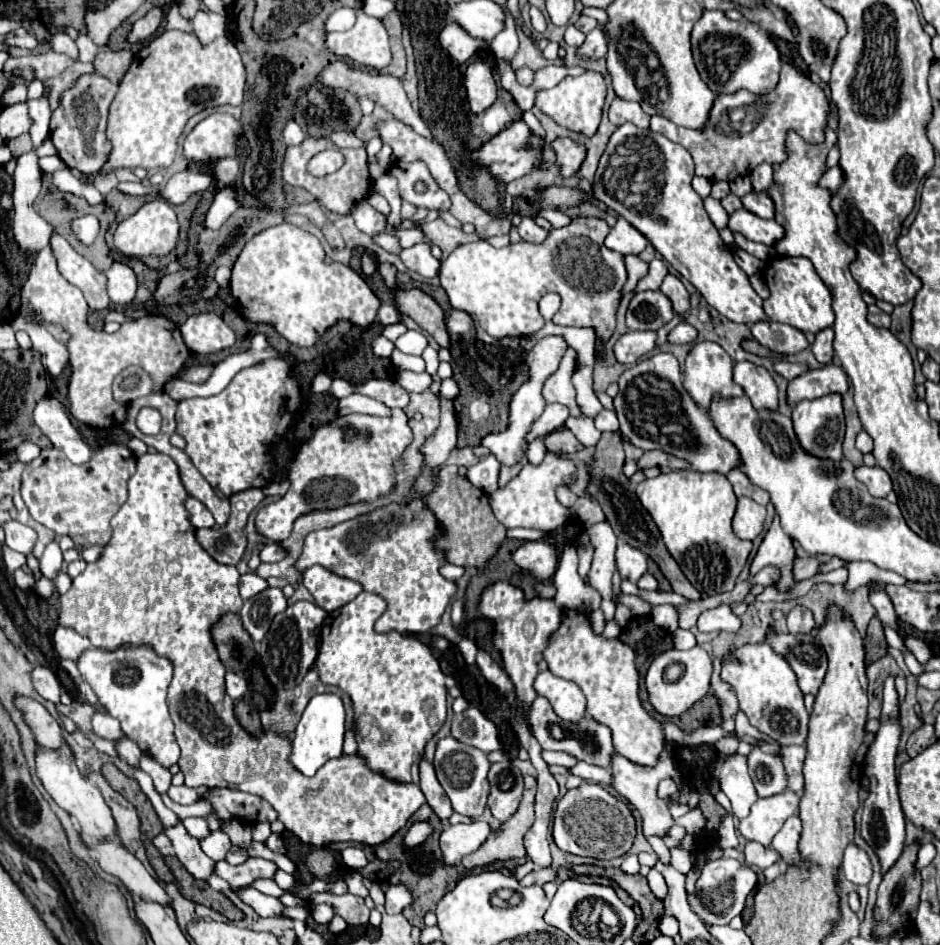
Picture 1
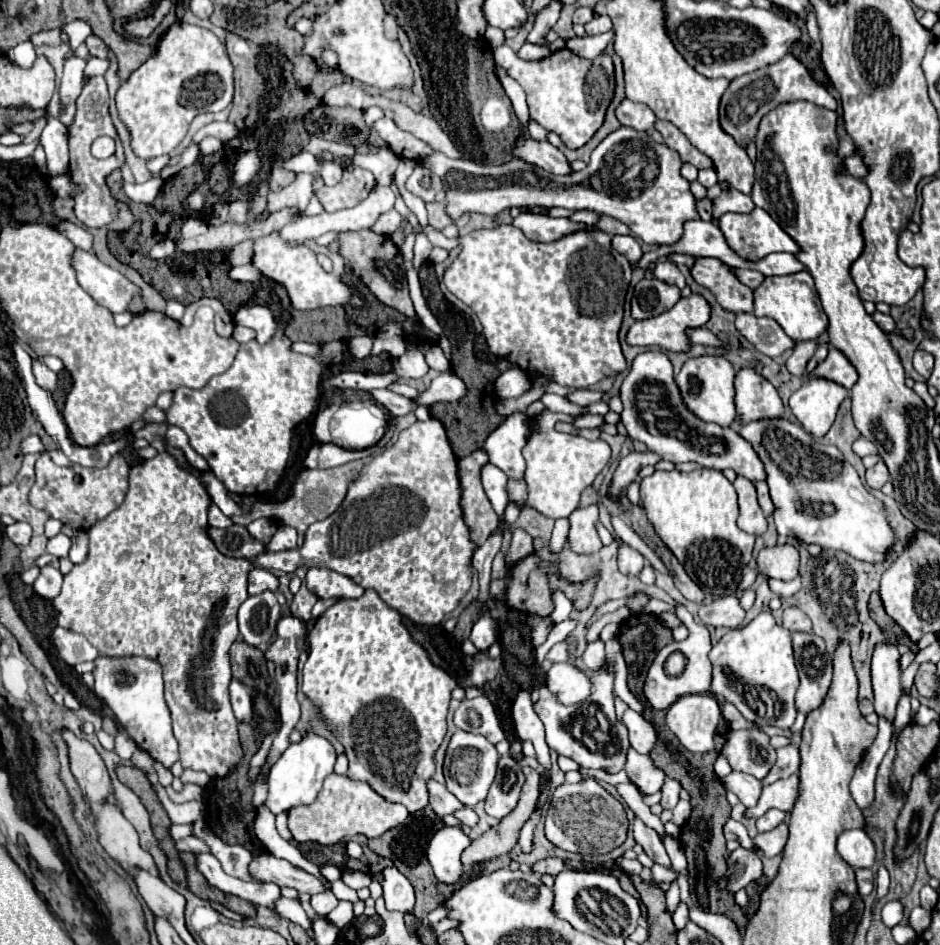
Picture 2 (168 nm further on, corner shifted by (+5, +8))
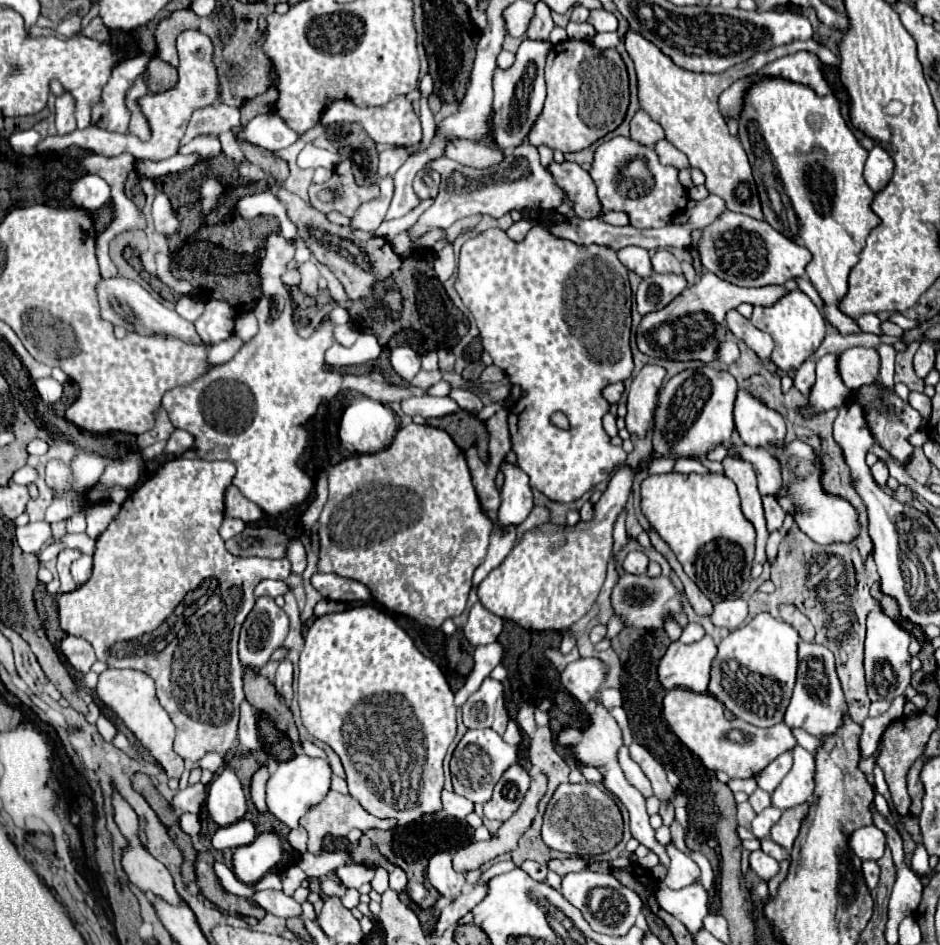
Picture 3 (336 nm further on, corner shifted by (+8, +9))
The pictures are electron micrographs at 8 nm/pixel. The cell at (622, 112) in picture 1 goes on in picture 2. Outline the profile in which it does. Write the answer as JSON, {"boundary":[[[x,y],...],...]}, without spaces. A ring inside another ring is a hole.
{"boundary":[[[624,100],[618,106],[616,116],[622,126],[634,128],[638,132],[650,132],[656,122],[654,112],[646,104],[638,104],[638,102],[630,102],[630,100]]]}

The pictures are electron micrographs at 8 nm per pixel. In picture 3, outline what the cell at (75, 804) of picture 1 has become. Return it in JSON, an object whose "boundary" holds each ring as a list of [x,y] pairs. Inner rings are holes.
{"boundary":[[[127,845],[121,853],[121,867],[127,873],[129,881],[137,885],[147,895],[157,895],[169,901],[171,905],[181,903],[173,887],[173,877],[167,867],[151,857],[151,853],[143,845]]]}

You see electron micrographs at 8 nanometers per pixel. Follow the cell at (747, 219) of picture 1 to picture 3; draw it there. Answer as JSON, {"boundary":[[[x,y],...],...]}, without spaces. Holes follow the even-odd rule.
{"boundary":[[[731,211],[721,213],[707,229],[703,229],[699,257],[707,271],[741,287],[783,285],[787,279],[805,275],[805,265],[811,261],[811,253],[805,247],[783,237],[767,221]]]}

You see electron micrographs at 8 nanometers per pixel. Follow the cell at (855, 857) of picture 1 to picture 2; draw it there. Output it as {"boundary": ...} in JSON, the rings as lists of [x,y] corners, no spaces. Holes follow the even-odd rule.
{"boundary":[[[862,830],[840,834],[838,852],[852,868],[870,868],[876,862],[876,846]]]}

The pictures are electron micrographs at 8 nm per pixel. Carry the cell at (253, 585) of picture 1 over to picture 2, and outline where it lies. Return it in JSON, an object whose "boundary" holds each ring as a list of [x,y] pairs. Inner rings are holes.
{"boundary":[[[252,570],[250,572],[250,586],[248,586],[248,592],[254,596],[254,594],[262,594],[266,590],[270,592],[278,592],[278,578],[268,572],[268,570]]]}

